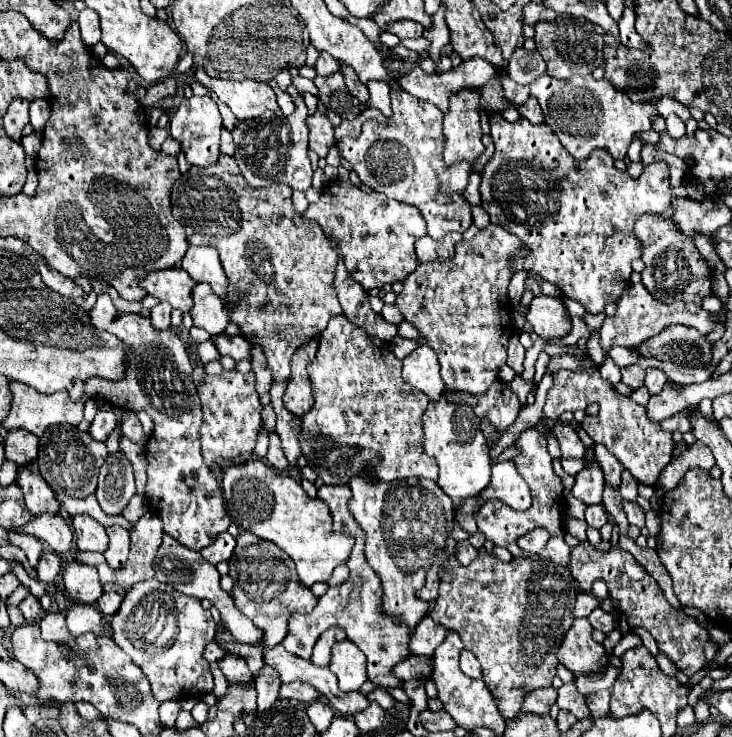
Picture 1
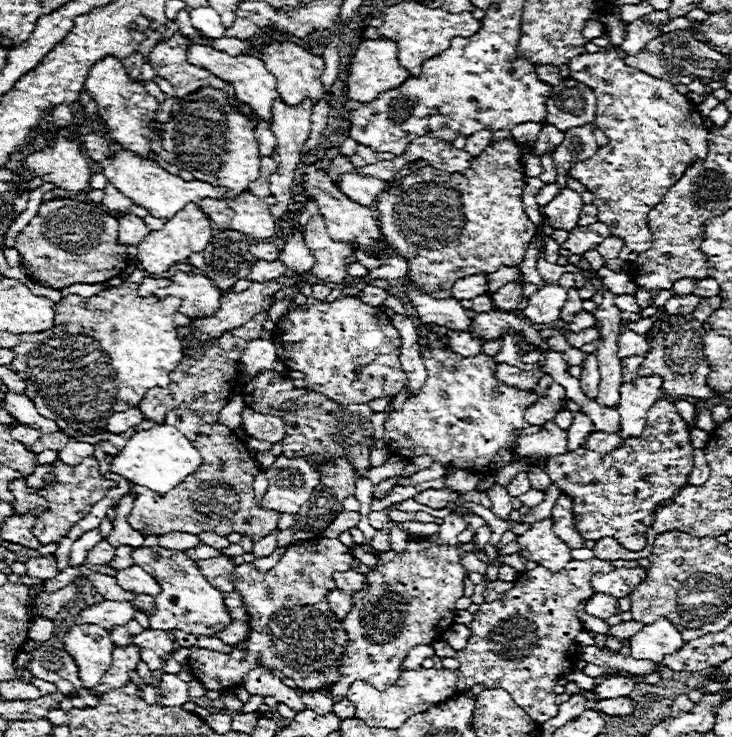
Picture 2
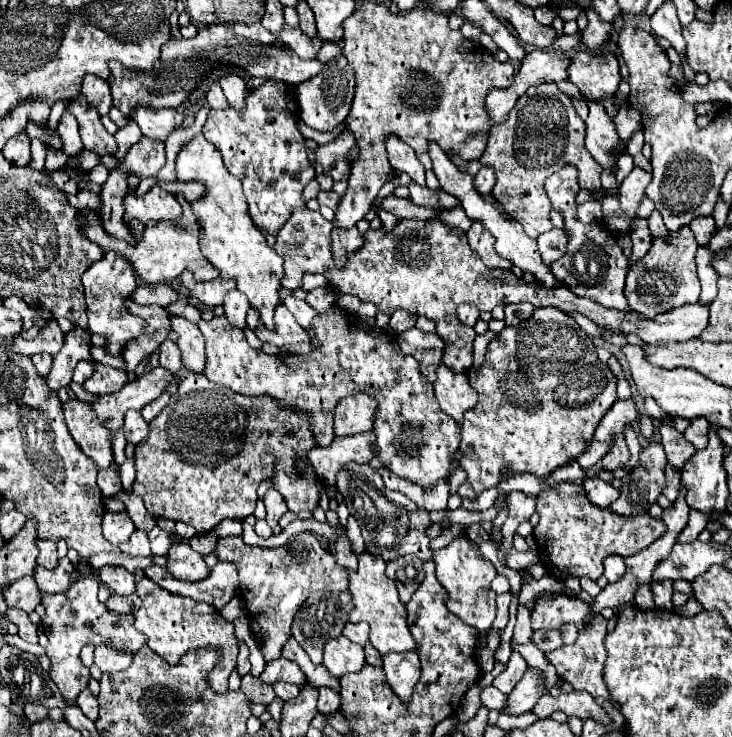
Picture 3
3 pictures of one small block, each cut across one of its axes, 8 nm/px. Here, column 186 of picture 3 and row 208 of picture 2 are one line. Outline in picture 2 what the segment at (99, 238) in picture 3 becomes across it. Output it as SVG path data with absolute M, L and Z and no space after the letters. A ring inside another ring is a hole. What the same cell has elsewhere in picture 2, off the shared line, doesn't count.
M242 192L232 200L202 199L199 205L220 230L236 230L252 240L264 240L276 234L276 222L264 198Z

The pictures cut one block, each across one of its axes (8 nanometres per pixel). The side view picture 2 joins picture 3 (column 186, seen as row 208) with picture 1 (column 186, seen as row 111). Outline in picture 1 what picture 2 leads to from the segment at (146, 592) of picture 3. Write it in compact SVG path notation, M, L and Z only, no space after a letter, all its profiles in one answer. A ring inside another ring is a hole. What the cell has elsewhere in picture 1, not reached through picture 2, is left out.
M156 578L134 584L122 602L122 608L110 618L114 642L146 674L152 694L158 702L198 698L212 692L214 678L202 652L216 636L210 626L210 612L200 606L198 598L182 596Z

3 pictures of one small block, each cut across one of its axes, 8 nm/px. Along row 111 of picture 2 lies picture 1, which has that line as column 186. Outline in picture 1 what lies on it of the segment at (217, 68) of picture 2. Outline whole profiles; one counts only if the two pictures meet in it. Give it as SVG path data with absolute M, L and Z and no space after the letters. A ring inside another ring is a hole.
M188 246L186 256L182 258L182 268L196 282L206 282L218 296L226 294L226 276L218 262L218 252L212 246Z

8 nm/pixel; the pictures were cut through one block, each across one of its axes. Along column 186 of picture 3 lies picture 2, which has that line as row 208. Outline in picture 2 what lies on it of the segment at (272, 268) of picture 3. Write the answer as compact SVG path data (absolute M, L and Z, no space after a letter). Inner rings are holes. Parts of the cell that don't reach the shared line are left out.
M94 130L86 136L82 136L80 140L84 140L84 152L88 152L88 156L96 162L100 162L104 166L102 174L124 194L128 196L134 204L142 206L148 210L150 216L154 218L172 218L180 208L184 208L188 202L200 204L202 198L226 198L226 188L222 186L212 186L200 180L192 180L192 182L184 182L180 176L174 176L170 172L166 172L162 166L140 160L138 156L132 156L132 152L122 152L122 148L112 148L112 144L108 144L104 132Z

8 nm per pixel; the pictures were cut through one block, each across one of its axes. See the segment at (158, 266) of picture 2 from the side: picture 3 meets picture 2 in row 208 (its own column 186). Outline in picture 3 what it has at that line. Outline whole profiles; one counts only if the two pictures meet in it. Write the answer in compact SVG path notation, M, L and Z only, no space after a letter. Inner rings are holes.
M186 182L186 184L180 186L180 190L182 190L182 194L184 194L184 198L188 202L194 202L194 200L198 200L198 198L204 196L206 186L202 182Z

